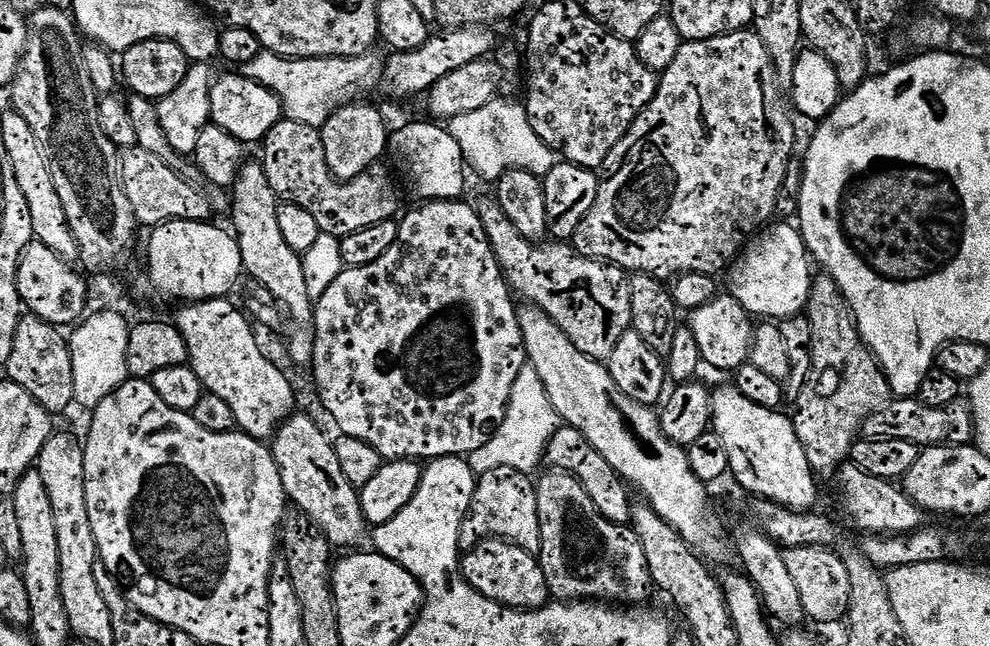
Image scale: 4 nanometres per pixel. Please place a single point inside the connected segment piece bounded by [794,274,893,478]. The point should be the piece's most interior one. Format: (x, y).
(846, 386)

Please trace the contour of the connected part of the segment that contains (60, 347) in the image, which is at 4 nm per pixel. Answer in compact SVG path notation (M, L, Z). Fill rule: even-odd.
M31 314L21 315L18 330L14 334L14 350L6 365L7 379L14 381L34 402L49 412L64 412L74 404L74 370L70 362L68 340L59 327L47 324L42 318Z

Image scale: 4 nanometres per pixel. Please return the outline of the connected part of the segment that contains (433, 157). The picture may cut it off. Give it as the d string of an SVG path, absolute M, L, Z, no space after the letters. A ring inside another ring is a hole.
M436 122L428 124L408 124L391 133L388 152L396 159L396 168L404 175L404 180L417 192L424 202L434 200L460 200L464 192L464 155L454 142L447 127Z

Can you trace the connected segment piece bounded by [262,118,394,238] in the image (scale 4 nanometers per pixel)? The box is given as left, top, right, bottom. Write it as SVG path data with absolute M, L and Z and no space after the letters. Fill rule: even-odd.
M281 118L262 141L262 163L266 178L281 201L302 206L318 222L321 232L331 236L346 237L366 226L378 226L378 222L393 219L392 180L377 162L368 171L353 180L338 181L326 166L326 150L322 146L320 129L302 126Z

